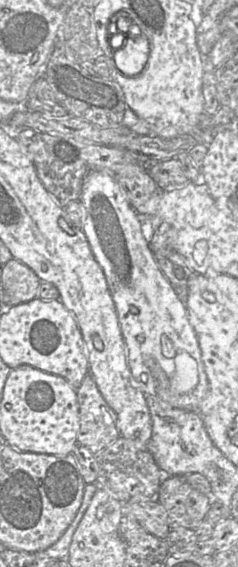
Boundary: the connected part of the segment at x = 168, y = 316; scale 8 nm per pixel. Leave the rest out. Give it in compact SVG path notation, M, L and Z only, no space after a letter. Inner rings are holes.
M94 171L85 177L79 201L84 207L82 231L106 276L135 386L146 396L157 397L174 408L197 412L208 391L208 378L198 339L189 322L185 304L161 271L143 235L140 216L129 203L116 178L107 172ZM162 335L171 340L176 353L178 350L186 351L196 361L199 381L189 393L177 394L169 388L170 377L175 372L175 362L174 358L162 354Z

